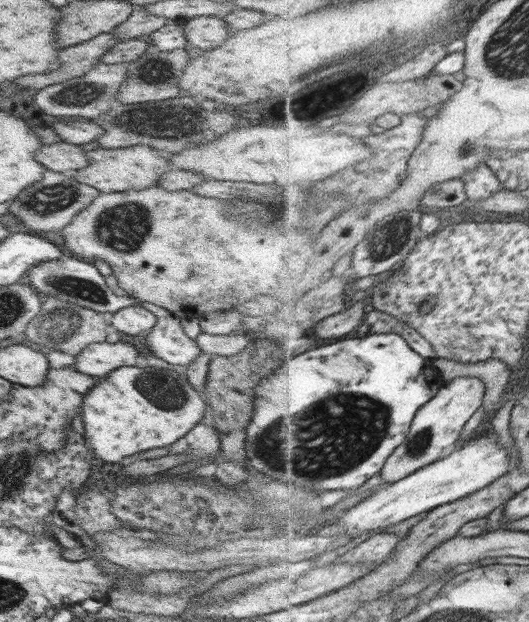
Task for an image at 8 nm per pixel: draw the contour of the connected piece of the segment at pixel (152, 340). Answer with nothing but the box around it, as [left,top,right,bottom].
[143,303,202,369]

